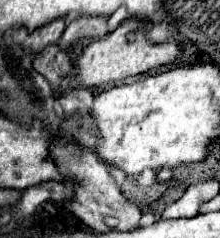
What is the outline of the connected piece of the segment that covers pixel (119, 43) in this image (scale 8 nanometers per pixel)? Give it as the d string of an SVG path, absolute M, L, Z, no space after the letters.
M125 20L119 28L115 28L113 32L109 32L107 36L103 36L101 40L91 42L83 54L79 56L77 62L77 78L73 82L69 82L71 86L79 86L79 88L105 88L111 82L117 82L121 78L127 76L135 76L141 72L149 72L155 70L163 64L169 64L171 60L175 60L179 54L179 46L169 40L163 44L151 44L145 34L143 34L143 26L139 20Z

